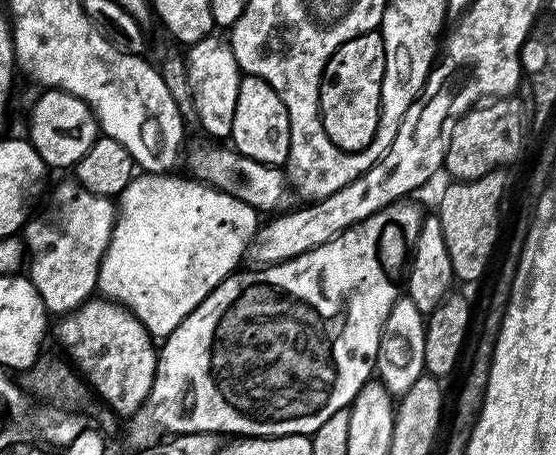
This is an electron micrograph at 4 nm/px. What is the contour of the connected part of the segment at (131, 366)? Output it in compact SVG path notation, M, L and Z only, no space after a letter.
M91 296L68 314L57 319L58 342L63 346L65 357L74 369L92 387L93 393L99 394L118 414L129 416L136 413L144 404L148 392L154 383L154 373L158 367L158 350L152 335L144 328L144 324L135 314L101 296Z

